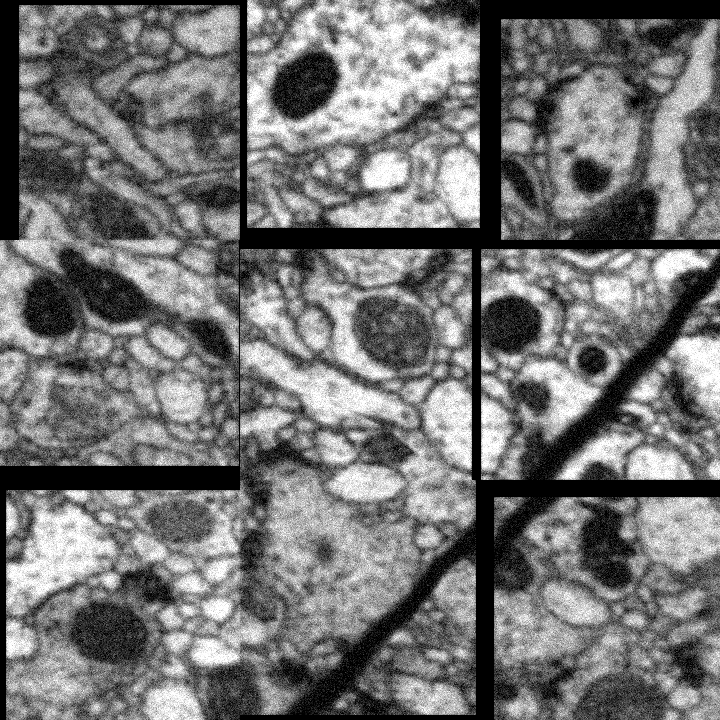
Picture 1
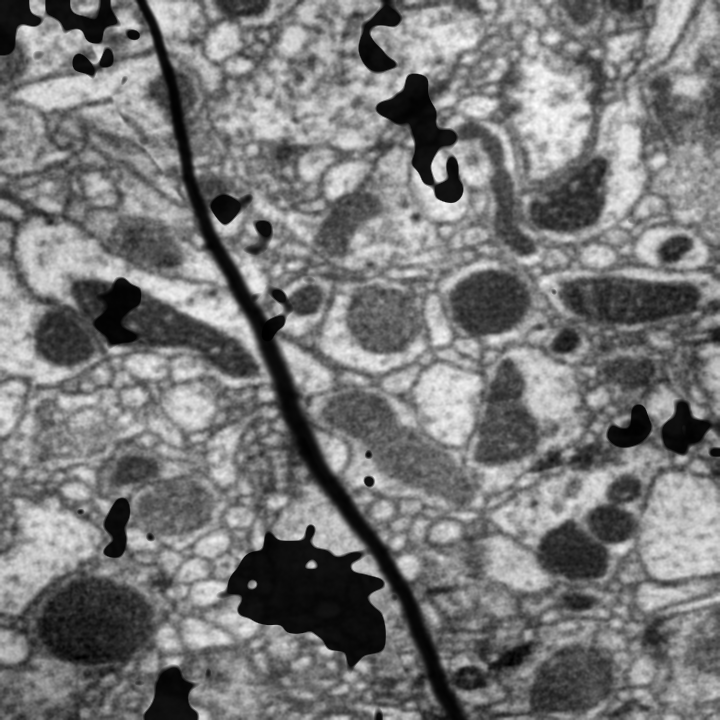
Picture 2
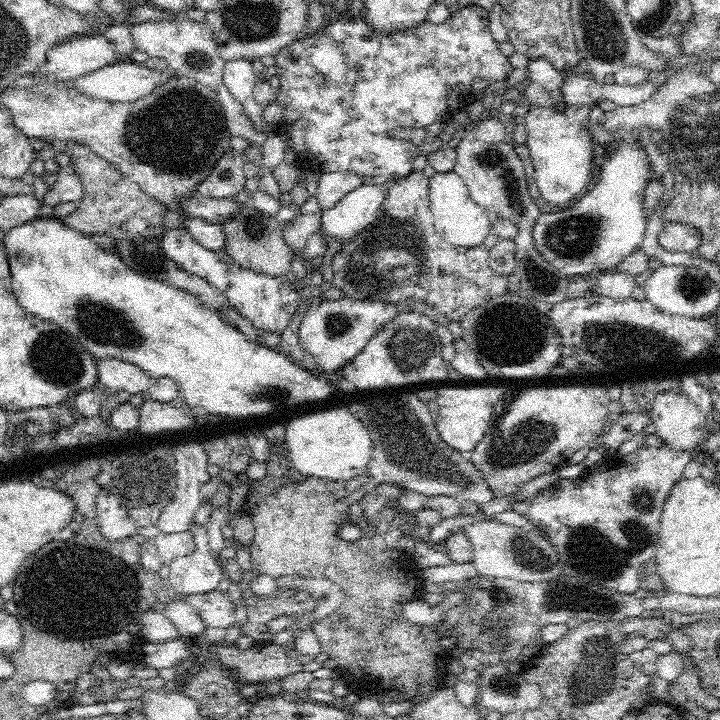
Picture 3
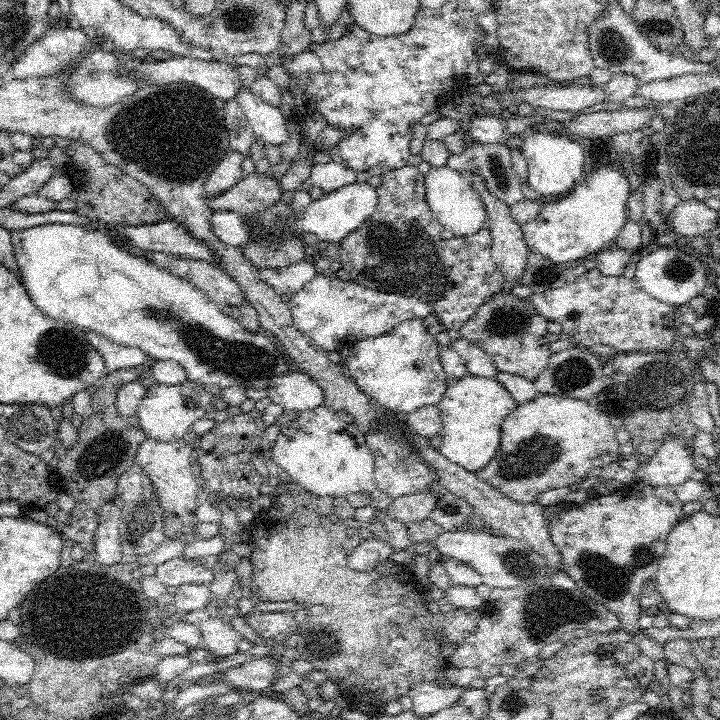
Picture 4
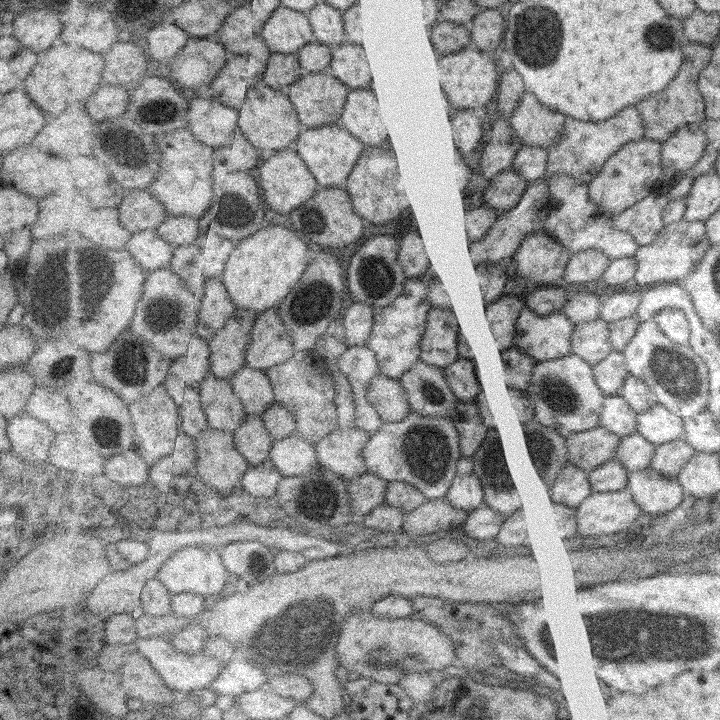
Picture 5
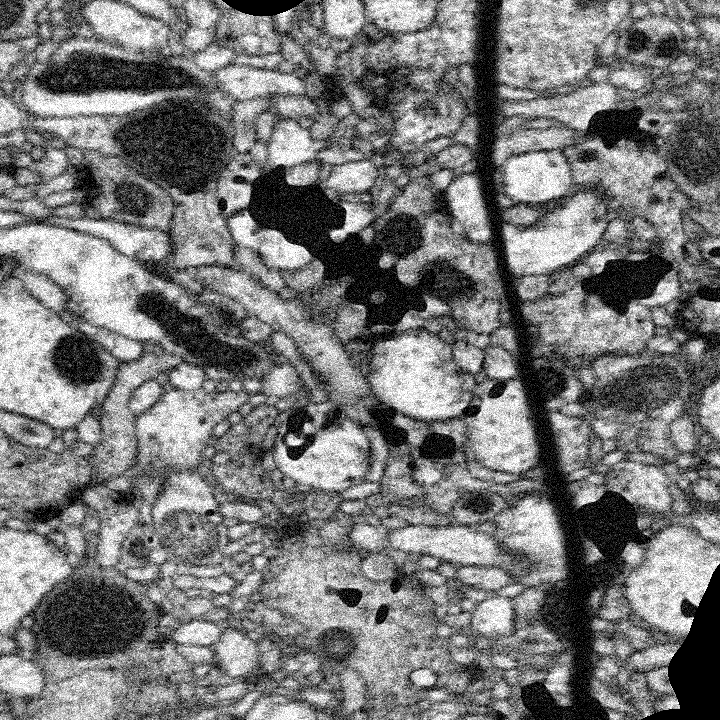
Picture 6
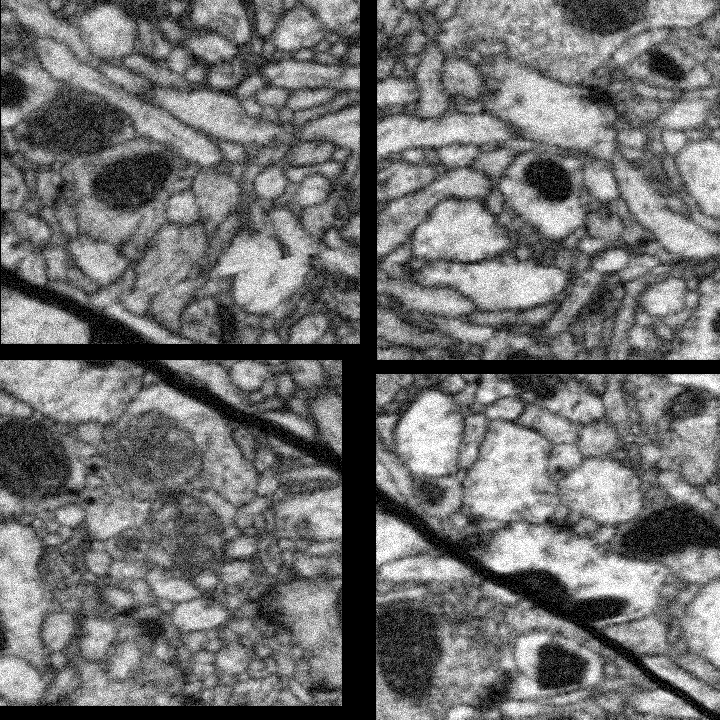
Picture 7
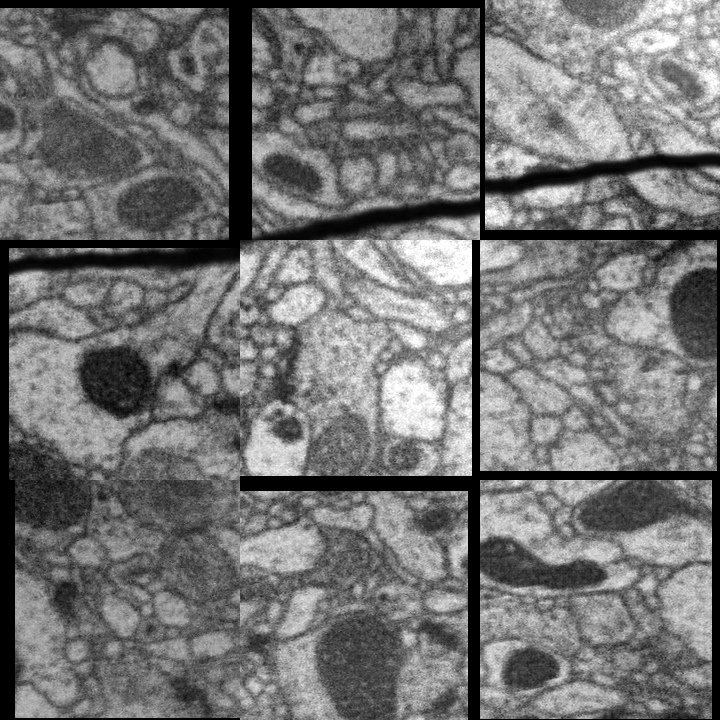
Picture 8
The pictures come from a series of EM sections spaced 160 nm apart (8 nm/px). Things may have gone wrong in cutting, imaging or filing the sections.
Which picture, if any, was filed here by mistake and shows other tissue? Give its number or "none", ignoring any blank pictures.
5

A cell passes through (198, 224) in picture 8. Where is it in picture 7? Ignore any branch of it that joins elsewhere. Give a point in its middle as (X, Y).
(172, 255)

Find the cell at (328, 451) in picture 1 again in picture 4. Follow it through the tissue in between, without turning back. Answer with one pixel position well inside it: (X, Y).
(294, 391)

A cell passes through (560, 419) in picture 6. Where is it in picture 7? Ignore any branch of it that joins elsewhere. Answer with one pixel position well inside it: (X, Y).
(610, 493)

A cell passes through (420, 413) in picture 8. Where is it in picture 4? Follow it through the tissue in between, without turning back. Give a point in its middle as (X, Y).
(401, 370)

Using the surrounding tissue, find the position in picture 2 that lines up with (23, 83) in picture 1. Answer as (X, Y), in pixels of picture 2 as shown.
(26, 96)

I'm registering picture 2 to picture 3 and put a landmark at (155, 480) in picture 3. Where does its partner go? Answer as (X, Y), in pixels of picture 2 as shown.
(182, 513)

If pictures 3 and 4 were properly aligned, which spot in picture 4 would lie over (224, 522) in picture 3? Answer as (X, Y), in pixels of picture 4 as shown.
(227, 540)

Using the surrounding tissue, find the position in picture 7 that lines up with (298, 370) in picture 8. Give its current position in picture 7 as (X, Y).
(292, 391)

